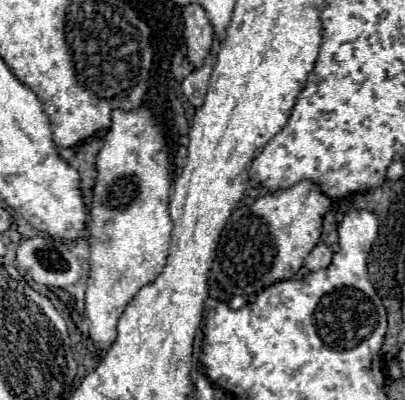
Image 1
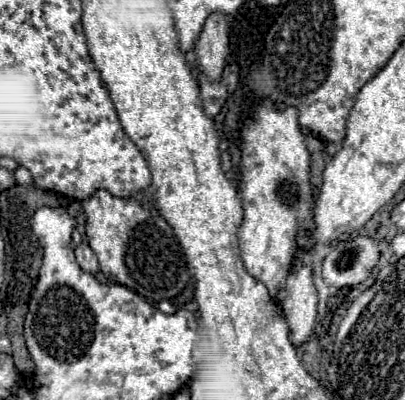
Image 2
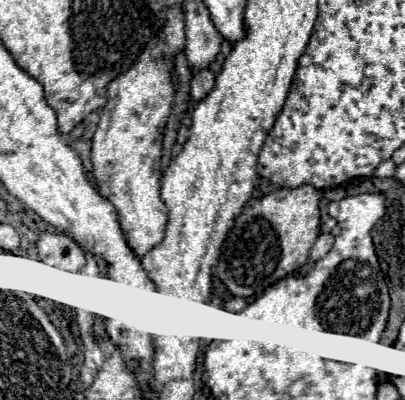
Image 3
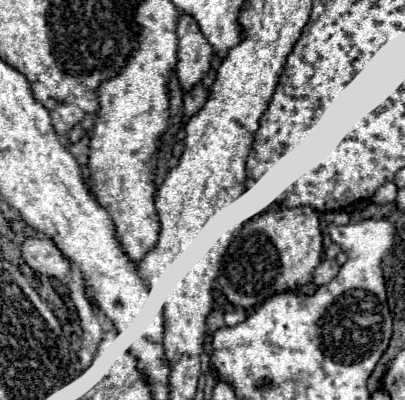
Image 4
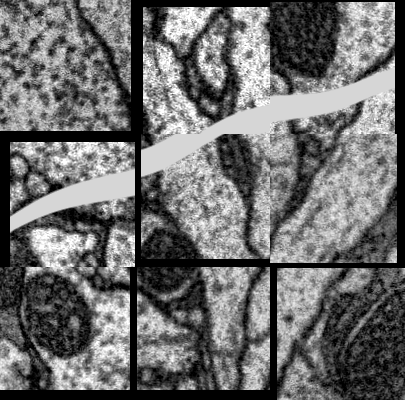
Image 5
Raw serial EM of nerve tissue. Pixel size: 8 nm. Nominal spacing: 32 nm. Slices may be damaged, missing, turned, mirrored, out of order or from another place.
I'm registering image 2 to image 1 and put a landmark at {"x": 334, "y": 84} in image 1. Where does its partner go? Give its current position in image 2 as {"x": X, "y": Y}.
{"x": 73, "y": 81}

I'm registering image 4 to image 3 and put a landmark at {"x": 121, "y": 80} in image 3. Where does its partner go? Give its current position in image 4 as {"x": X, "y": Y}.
{"x": 113, "y": 90}

